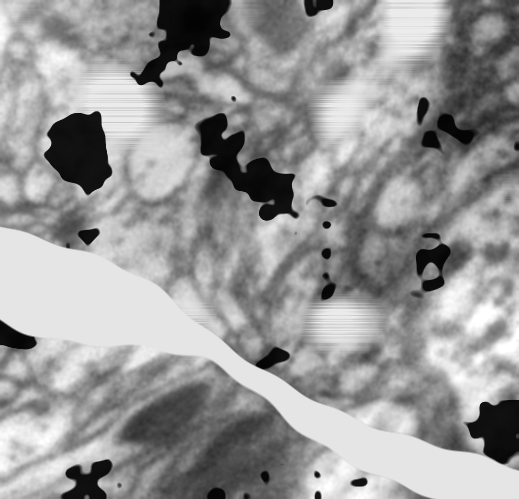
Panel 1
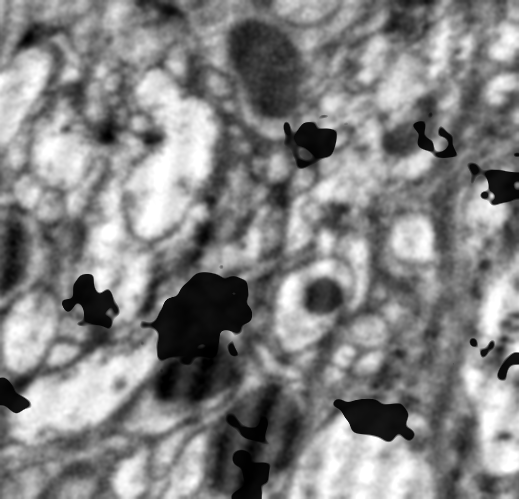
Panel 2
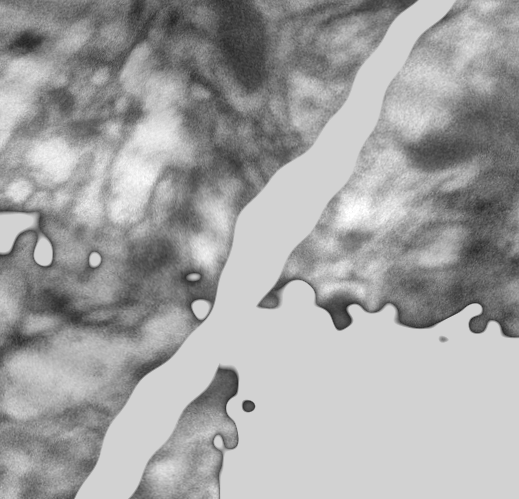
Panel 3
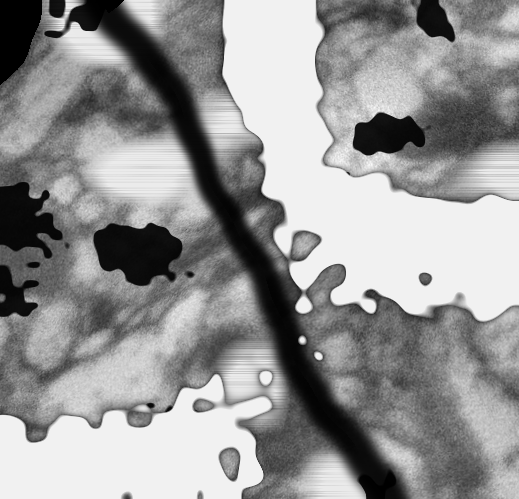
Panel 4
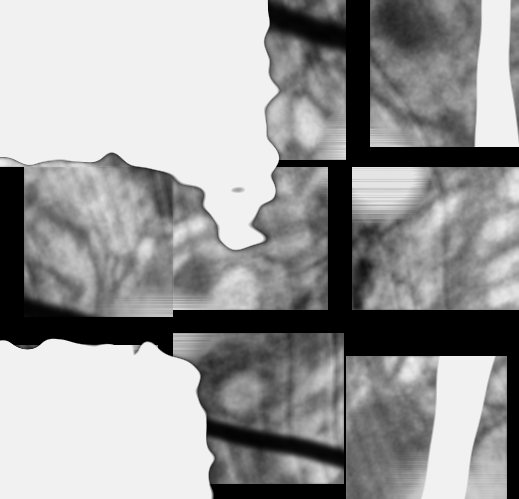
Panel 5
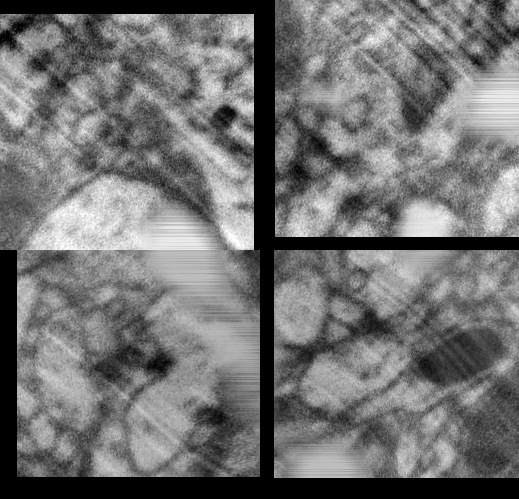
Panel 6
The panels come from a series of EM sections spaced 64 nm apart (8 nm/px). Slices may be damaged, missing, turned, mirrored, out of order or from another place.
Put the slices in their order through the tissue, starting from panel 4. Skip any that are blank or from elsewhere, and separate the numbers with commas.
4, 3, 2, 6, 1, 5

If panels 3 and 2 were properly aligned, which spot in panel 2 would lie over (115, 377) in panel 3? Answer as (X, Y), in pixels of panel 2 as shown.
(133, 394)

